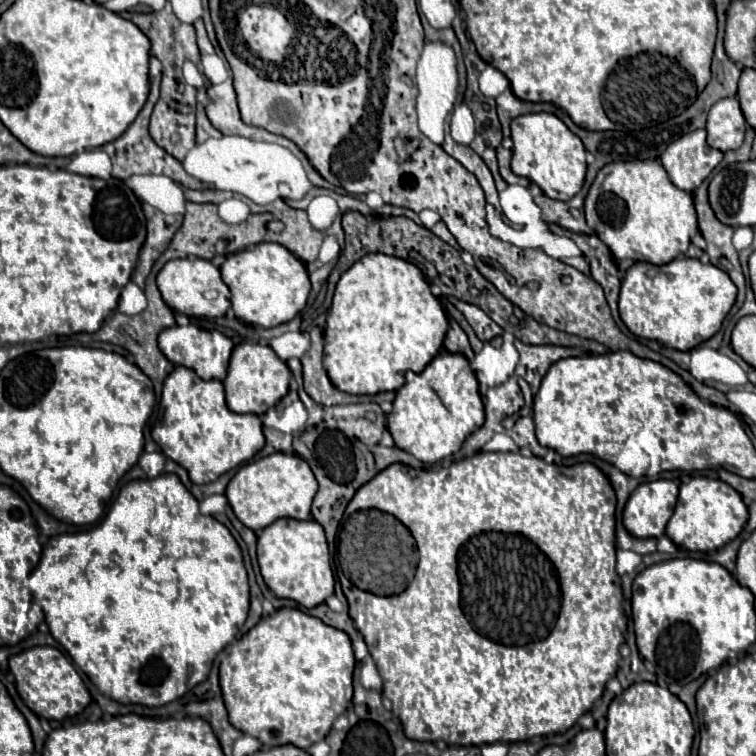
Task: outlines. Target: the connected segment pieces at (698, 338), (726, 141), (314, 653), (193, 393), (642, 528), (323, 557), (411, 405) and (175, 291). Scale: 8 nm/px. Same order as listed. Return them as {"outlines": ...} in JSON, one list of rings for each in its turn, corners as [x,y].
{"outlines":[[[[676,258],[662,266],[650,262],[634,262],[622,280],[618,306],[620,306],[620,318],[632,334],[648,340],[658,340],[670,348],[686,352],[706,342],[720,330],[722,320],[730,312],[734,300],[736,300],[736,286],[724,270],[716,268],[714,264],[702,264],[696,258]]],[[[722,98],[710,108],[708,122],[708,144],[716,150],[738,150],[744,142],[746,120],[736,98]]],[[[280,608],[264,616],[252,630],[236,640],[220,662],[220,688],[234,728],[258,738],[264,746],[292,744],[308,748],[322,740],[334,720],[344,714],[352,698],[354,652],[346,632],[324,624],[320,618],[310,616],[298,608]]],[[[176,366],[164,382],[160,418],[152,428],[152,438],[168,458],[188,470],[194,484],[218,480],[224,472],[252,460],[266,442],[260,416],[232,412],[226,406],[222,382],[202,380],[186,366]]],[[[654,480],[640,484],[624,508],[624,526],[632,536],[658,538],[674,512],[678,486],[672,480]]],[[[280,518],[266,526],[258,536],[258,564],[264,582],[278,598],[290,598],[312,608],[334,594],[334,572],[324,528],[314,520]]],[[[440,352],[436,358],[430,360],[430,364],[422,370],[422,374],[406,372],[406,384],[396,392],[394,408],[388,414],[388,432],[394,438],[394,444],[408,454],[416,456],[420,462],[438,462],[462,446],[464,438],[478,430],[484,424],[484,402],[478,392],[478,380],[466,360],[464,354],[452,354],[452,352]]],[[[174,258],[164,264],[156,276],[158,290],[162,292],[164,302],[186,316],[204,316],[218,318],[224,316],[230,308],[230,290],[220,278],[220,270],[204,258]]]]}

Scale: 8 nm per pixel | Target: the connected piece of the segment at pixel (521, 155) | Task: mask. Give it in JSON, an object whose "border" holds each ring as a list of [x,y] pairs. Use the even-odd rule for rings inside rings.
{"border":[[[536,112],[512,120],[512,172],[530,178],[556,200],[570,200],[580,192],[586,176],[586,150],[582,140],[554,114]]]}

